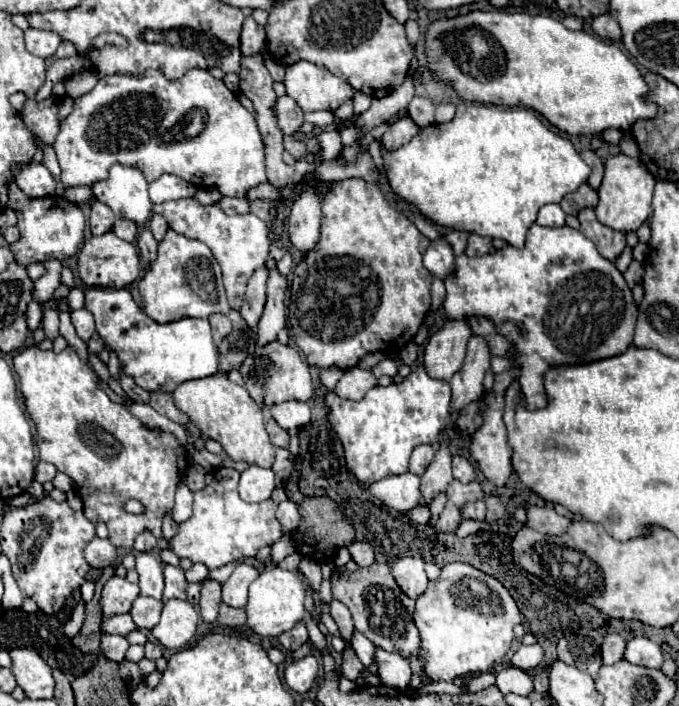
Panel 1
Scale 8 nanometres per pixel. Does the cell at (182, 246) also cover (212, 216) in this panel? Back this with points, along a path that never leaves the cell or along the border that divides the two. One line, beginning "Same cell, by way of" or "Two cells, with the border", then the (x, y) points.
Two cells, with the border (169, 228), (177, 233), (189, 236), (191, 239), (197, 239), (197, 241), (205, 243), (213, 252), (213, 257), (217, 259), (220, 265)

